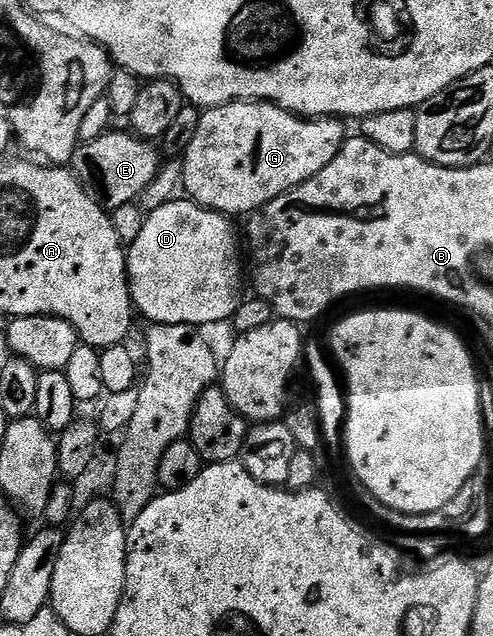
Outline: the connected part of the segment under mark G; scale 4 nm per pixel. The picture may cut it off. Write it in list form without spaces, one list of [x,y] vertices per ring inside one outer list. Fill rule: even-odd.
[[[241,100],[238,104],[223,104],[219,108],[208,108],[200,115],[197,134],[181,157],[182,187],[186,195],[202,208],[222,212],[228,218],[236,218],[244,212],[258,212],[290,188],[304,184],[316,176],[343,148],[349,132],[343,129],[339,118],[304,118],[286,112],[275,104]]]

